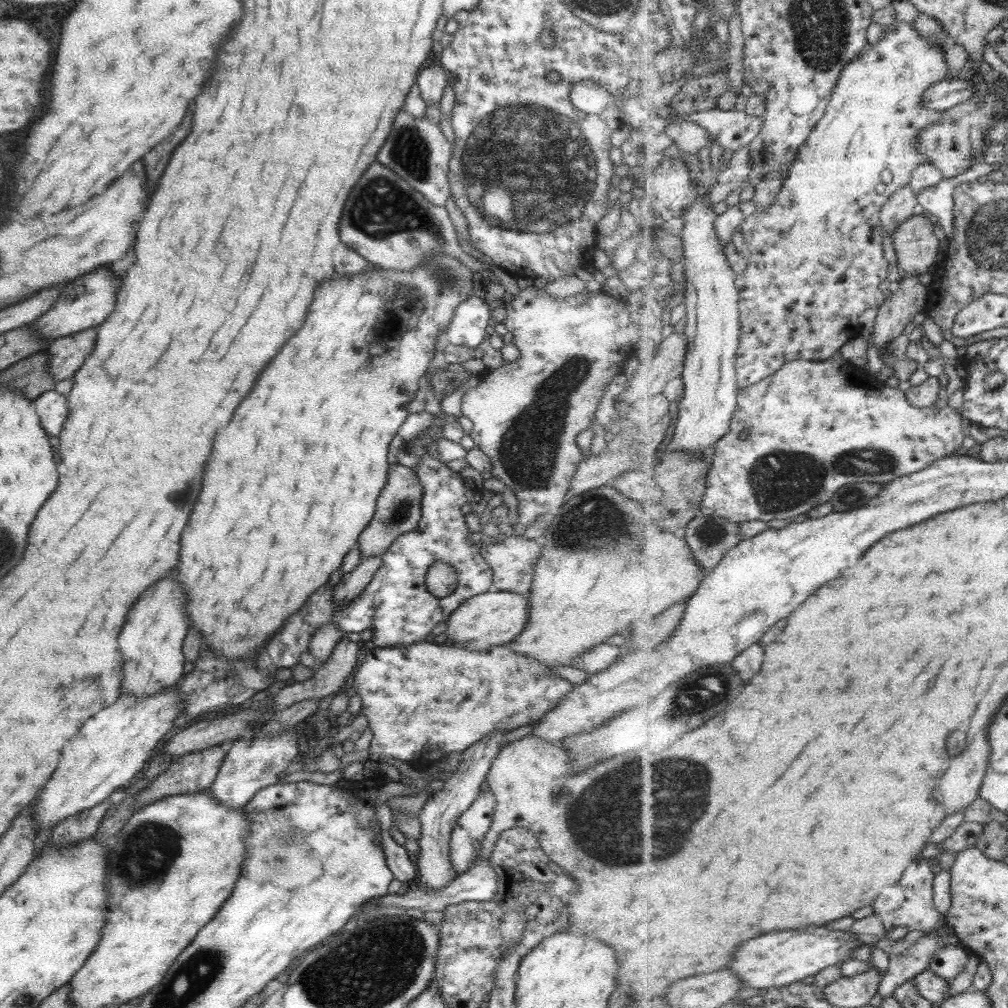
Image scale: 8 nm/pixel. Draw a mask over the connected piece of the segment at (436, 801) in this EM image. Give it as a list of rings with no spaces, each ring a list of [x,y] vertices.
[[[491,731],[468,746],[464,751],[463,760],[459,763],[457,770],[444,782],[444,788],[428,794],[422,809],[418,815],[420,822],[420,837],[418,838],[418,860],[417,874],[425,889],[439,891],[447,884],[456,879],[456,874],[451,868],[449,861],[449,843],[451,833],[458,816],[463,814],[469,805],[476,799],[480,791],[481,782],[485,780],[489,765],[495,755],[499,752],[499,744],[507,736],[507,731]]]

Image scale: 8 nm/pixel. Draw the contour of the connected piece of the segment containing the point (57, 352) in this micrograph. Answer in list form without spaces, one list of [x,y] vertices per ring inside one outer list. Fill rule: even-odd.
[[[88,328],[75,334],[57,337],[50,342],[46,350],[50,356],[47,370],[53,382],[61,382],[75,375],[86,356],[93,350],[96,328]]]

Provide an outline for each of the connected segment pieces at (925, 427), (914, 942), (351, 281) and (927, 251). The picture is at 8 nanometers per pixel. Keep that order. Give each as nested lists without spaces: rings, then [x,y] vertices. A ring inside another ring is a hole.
[[[843,358],[788,362],[771,378],[740,389],[731,430],[710,456],[712,467],[701,513],[735,523],[786,520],[808,513],[829,503],[839,488],[857,482],[887,484],[953,455],[965,440],[963,419],[945,404],[926,408],[911,405],[903,390],[886,386]]]
[[[943,918],[943,927],[941,927],[939,933],[927,934],[921,931],[909,931],[900,940],[879,940],[875,946],[889,956],[888,970],[884,973],[884,978],[880,982],[879,995],[882,998],[893,996],[898,986],[930,968],[930,962],[934,959],[935,953],[939,953],[941,949],[949,948],[949,946],[960,946],[960,942],[955,929],[947,923],[947,918]]]
[[[437,255],[429,257],[424,263],[413,266],[413,270],[394,271],[375,266],[364,273],[356,275],[337,275],[333,280],[329,279],[323,284],[319,284],[313,292],[313,300],[309,304],[305,322],[293,334],[285,346],[279,350],[279,354],[269,362],[269,366],[263,368],[263,372],[257,376],[253,388],[249,394],[237,404],[237,410],[233,412],[231,422],[217,430],[217,436],[213,440],[211,456],[209,462],[205,464],[203,478],[201,478],[201,492],[193,504],[189,522],[181,534],[181,550],[179,550],[179,566],[177,566],[177,580],[185,588],[189,600],[187,600],[187,612],[191,626],[201,632],[205,638],[203,644],[209,646],[209,650],[215,650],[223,654],[227,660],[229,658],[243,658],[255,648],[264,645],[269,634],[275,634],[279,627],[282,627],[285,616],[293,614],[311,594],[315,588],[319,588],[323,583],[327,583],[327,574],[331,574],[338,568],[345,554],[350,548],[357,544],[357,539],[361,531],[371,521],[375,512],[375,499],[379,490],[385,484],[387,474],[387,444],[399,430],[401,422],[405,420],[407,413],[406,406],[414,399],[418,390],[419,378],[427,372],[427,366],[435,354],[435,337],[441,330],[446,330],[446,326],[453,318],[455,307],[461,301],[467,300],[472,293],[473,280],[472,272],[462,263],[449,255]],[[405,294],[407,302],[415,298],[417,306],[415,308],[397,308],[397,300]]]
[[[924,213],[911,216],[894,230],[896,262],[908,275],[926,274],[929,266],[937,267],[935,258],[941,242],[933,232],[933,225]]]

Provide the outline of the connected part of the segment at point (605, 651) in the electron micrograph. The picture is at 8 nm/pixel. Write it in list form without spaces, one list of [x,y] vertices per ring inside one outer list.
[[[599,643],[573,658],[570,666],[579,669],[589,676],[607,669],[621,655],[620,647]]]

